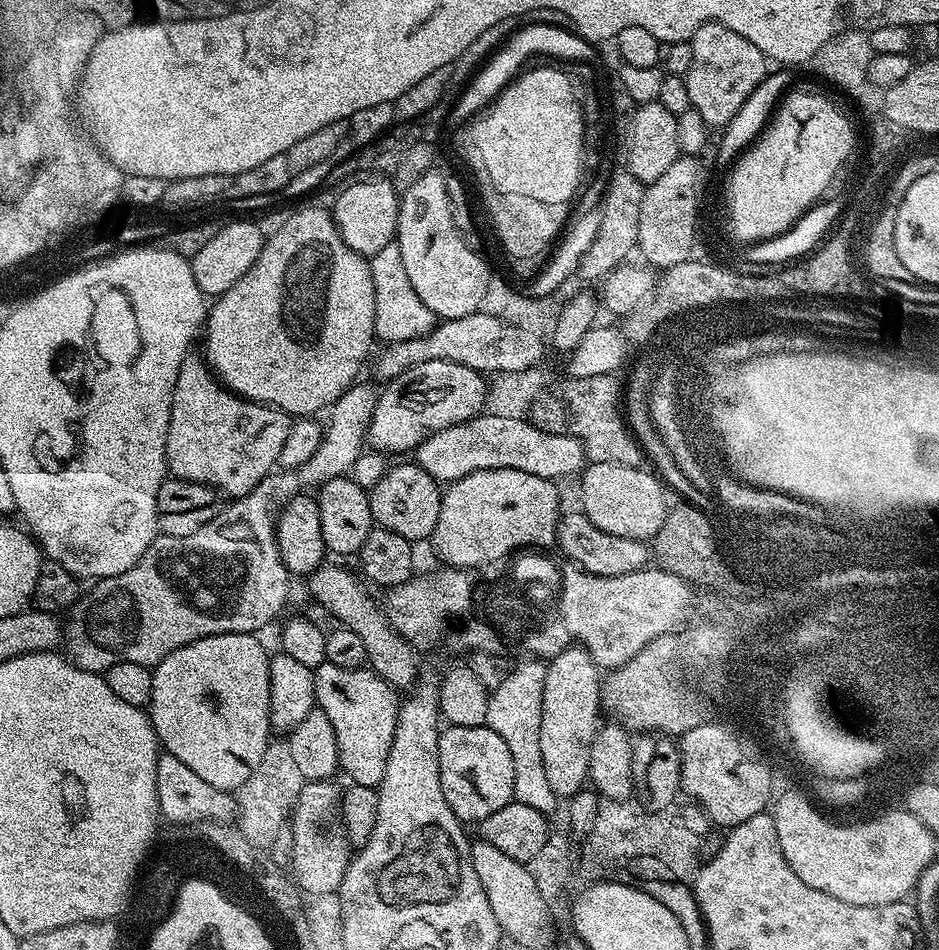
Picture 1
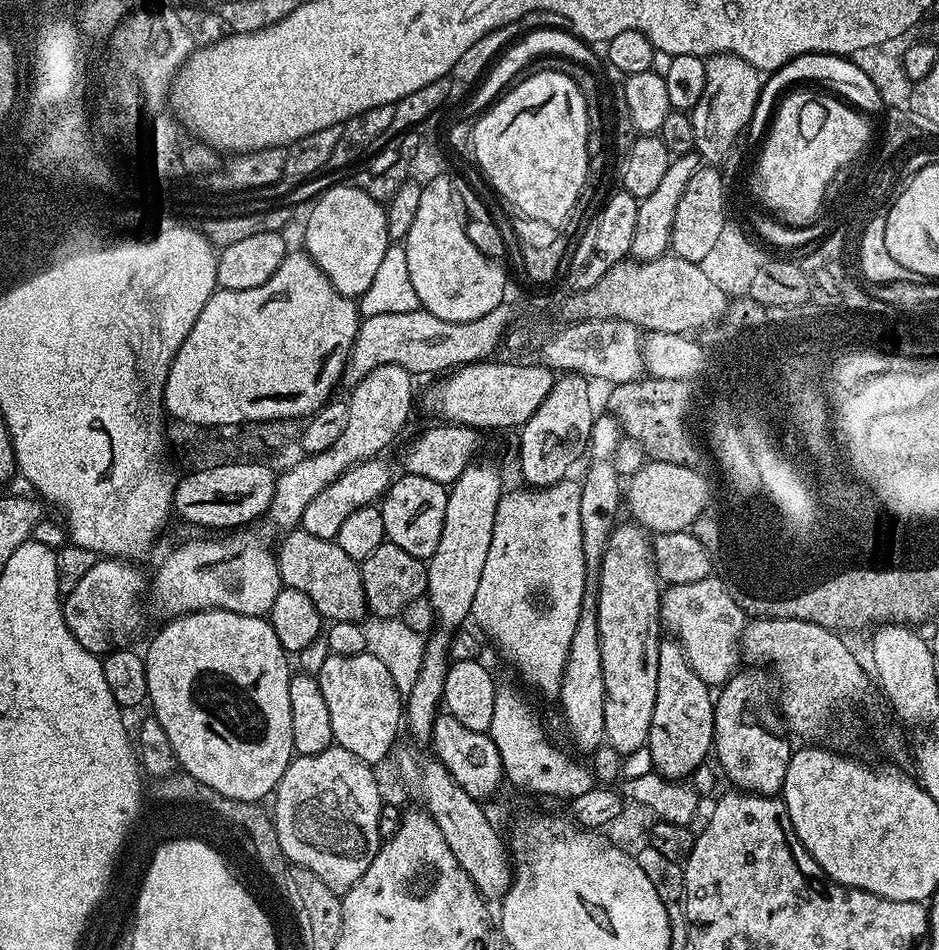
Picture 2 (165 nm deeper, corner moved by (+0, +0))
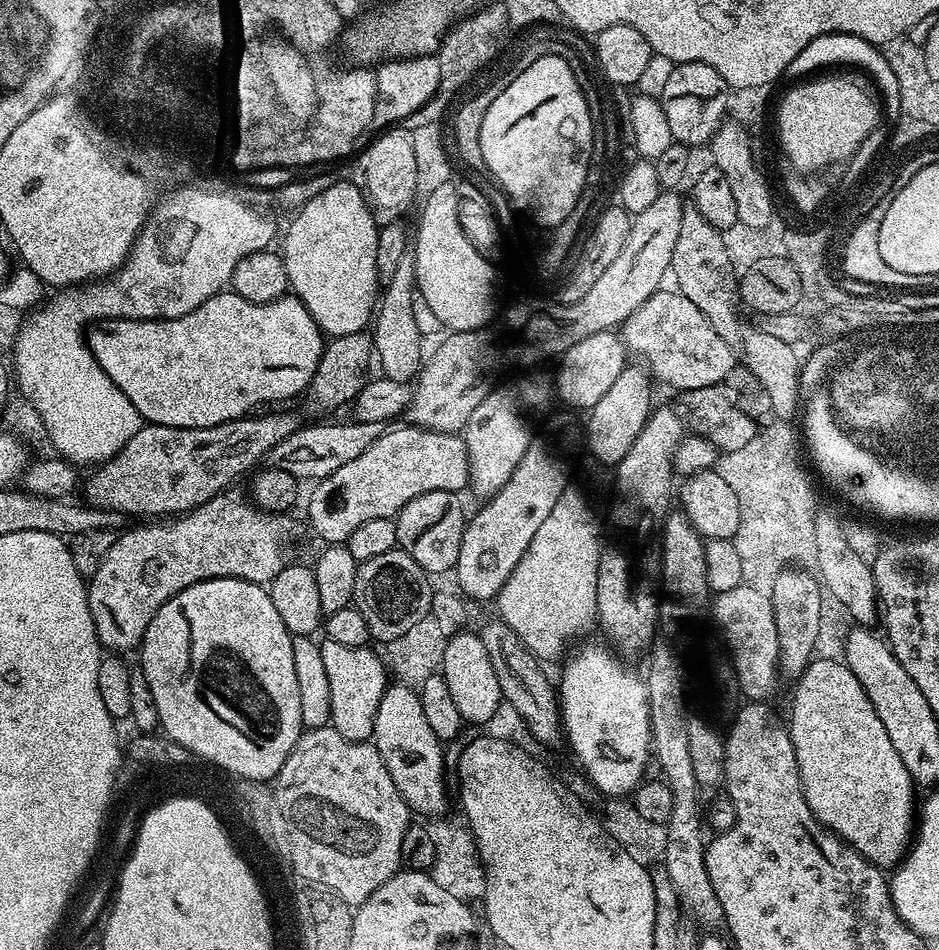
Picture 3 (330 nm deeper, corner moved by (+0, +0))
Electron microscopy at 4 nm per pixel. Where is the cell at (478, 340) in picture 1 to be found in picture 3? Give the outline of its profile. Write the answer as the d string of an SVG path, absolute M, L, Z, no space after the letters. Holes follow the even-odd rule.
M661 290L646 298L646 302L626 318L622 339L625 349L643 361L657 385L677 388L681 394L723 385L738 364L735 354L718 336L702 310L676 290Z

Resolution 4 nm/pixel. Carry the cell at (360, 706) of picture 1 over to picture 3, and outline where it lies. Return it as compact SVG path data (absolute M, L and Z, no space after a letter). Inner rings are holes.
M330 639L320 644L326 679L330 682L330 724L338 730L338 734L342 734L342 738L371 741L378 702L382 702L382 694L390 683L389 669L381 653L376 653L374 648L345 646Z

